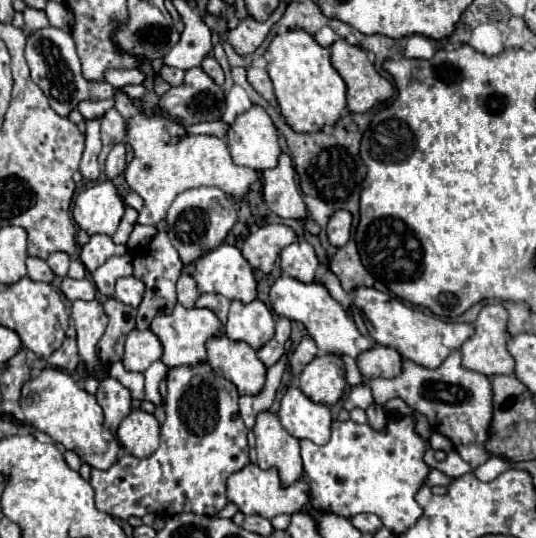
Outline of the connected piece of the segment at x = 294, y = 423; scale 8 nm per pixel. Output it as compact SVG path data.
M297 386L287 388L287 392L281 400L279 420L281 420L283 428L299 440L309 438L315 444L325 444L331 436L329 406L313 402Z

